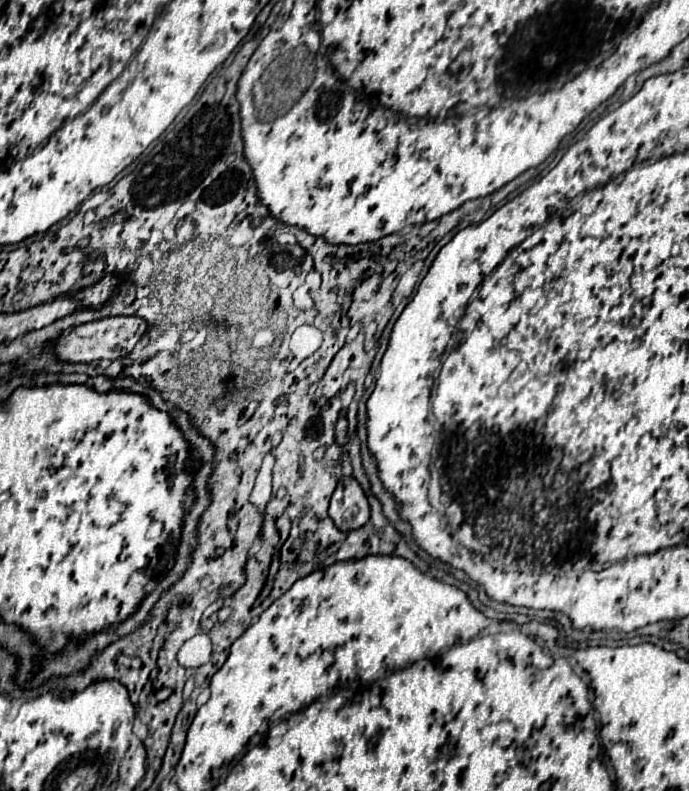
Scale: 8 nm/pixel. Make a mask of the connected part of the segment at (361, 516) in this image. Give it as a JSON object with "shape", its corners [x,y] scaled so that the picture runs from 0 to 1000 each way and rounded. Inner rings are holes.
{"shape":[[[511,603],[491,608],[479,633],[479,654],[493,671],[517,671],[537,656],[537,641],[524,613]]]}

